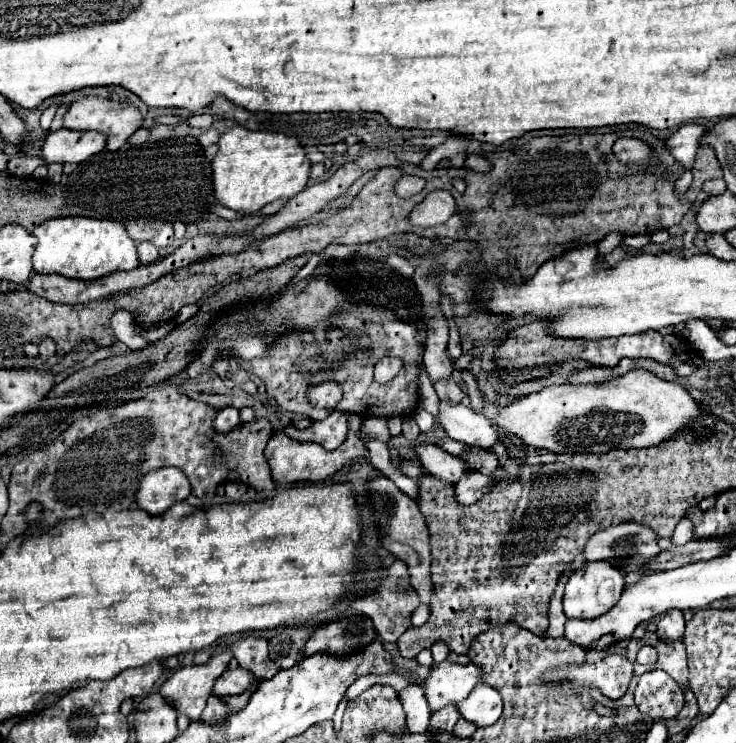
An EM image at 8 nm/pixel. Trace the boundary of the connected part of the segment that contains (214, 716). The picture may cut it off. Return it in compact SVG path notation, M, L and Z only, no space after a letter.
M213 695L207 701L207 707L205 707L203 715L201 715L201 721L221 721L225 717L225 709L227 709L225 701Z

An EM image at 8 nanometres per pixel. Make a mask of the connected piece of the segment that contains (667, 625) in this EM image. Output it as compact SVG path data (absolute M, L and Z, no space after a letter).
M669 609L661 615L661 621L657 623L657 637L661 637L661 641L677 641L683 637L683 631L685 621L679 609Z

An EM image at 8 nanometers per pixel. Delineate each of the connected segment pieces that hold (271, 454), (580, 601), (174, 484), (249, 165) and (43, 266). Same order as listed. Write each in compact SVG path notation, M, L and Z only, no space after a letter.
M350 414L348 416L349 431L347 439L345 439L343 445L335 451L325 451L323 447L317 447L315 443L299 443L299 441L293 441L289 439L287 435L283 433L275 433L267 447L265 447L265 457L267 457L267 465L271 469L271 475L273 475L273 481L277 485L287 485L287 483L299 483L299 481L311 481L311 483L319 483L319 481L325 481L327 477L331 477L335 471L339 471L345 463L349 462L349 459L357 457L357 455L363 455L366 447L363 445L363 441L357 436L360 429L360 422L362 417L360 415Z
M593 561L577 569L567 585L565 585L565 597L563 597L563 609L569 619L591 619L607 613L621 597L621 591L625 587L625 577L607 561Z
M155 469L155 473L147 473L143 481L139 481L139 493L135 493L137 505L149 515L165 513L173 503L183 501L191 495L191 485L187 477L175 469Z
M231 127L219 137L219 151L211 161L215 199L237 213L257 213L267 203L283 197L295 197L307 187L309 167L307 155L295 137L271 131L247 131Z
M59 217L49 219L43 225L35 227L31 235L37 237L37 249L33 255L33 267L37 273L59 273L69 279L81 279L81 281L93 281L99 277L105 277L115 271L131 271L139 267L135 241L127 235L125 225L121 221L111 219L93 219L93 217Z

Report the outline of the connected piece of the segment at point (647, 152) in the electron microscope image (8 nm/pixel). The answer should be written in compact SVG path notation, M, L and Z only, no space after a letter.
M617 139L613 145L613 151L621 163L635 163L639 167L645 167L649 171L647 161L653 159L653 151L647 143L639 139Z

